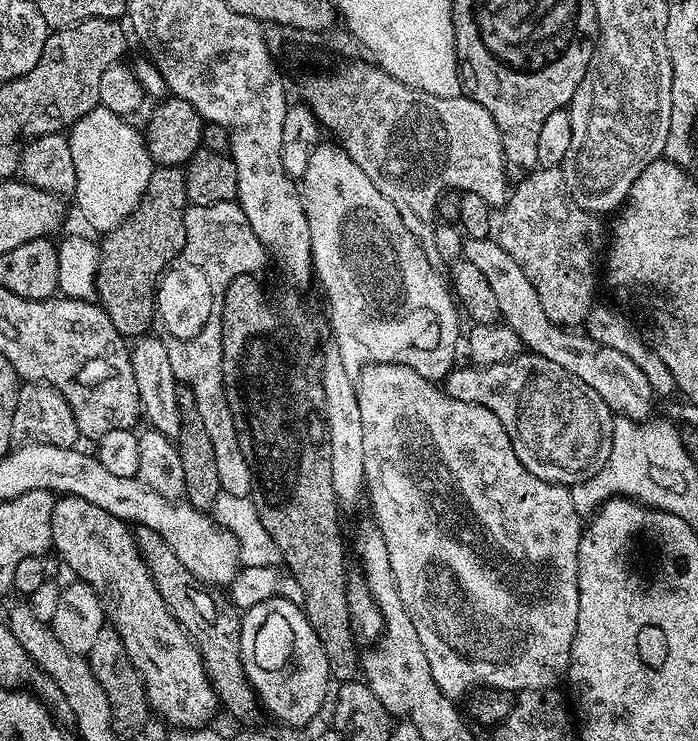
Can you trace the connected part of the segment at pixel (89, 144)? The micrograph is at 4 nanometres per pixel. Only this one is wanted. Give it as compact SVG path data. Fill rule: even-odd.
M98 106L67 133L76 175L74 203L80 207L85 222L99 234L113 232L135 210L154 167L141 129L128 124L125 117Z

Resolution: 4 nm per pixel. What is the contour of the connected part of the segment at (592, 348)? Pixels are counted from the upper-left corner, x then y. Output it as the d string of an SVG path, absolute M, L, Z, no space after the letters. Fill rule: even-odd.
M465 239L462 249L463 259L474 262L477 270L482 270L486 282L490 282L490 290L494 290L494 298L498 301L500 320L513 328L518 334L521 345L527 351L537 352L542 358L550 358L557 366L562 366L572 376L582 378L586 386L600 395L602 402L612 408L617 417L641 422L653 415L652 400L654 393L650 382L646 382L646 374L626 358L626 354L618 354L618 350L610 350L610 346L602 346L594 342L586 334L569 330L567 327L553 323L542 310L542 298L538 298L538 290L522 274L522 266L506 254L506 250L495 239Z

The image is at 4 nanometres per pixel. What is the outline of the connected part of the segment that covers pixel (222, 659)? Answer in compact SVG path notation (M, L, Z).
M137 527L134 535L138 550L150 570L150 578L154 578L154 586L158 586L158 594L162 594L176 621L188 631L188 637L196 644L223 711L225 708L230 715L240 720L252 720L256 715L261 715L262 705L256 699L256 692L242 666L238 643L242 616L236 605L227 595L215 596L212 593L215 591L209 585L201 584L197 576L186 570L178 554L166 546L166 538L162 538L162 534L154 534L154 530L149 528Z

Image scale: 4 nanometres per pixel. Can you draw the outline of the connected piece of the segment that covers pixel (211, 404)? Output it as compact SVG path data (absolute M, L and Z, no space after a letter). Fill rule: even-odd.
M230 281L218 282L212 290L210 310L194 328L188 328L188 336L180 342L170 342L172 357L170 366L174 370L177 381L183 387L194 390L194 402L198 402L198 414L202 414L202 422L213 438L216 438L215 461L218 465L218 478L221 491L235 497L249 497L252 490L252 471L245 462L240 444L236 440L234 418L230 414L230 406L226 402L224 383L222 382L222 302Z

